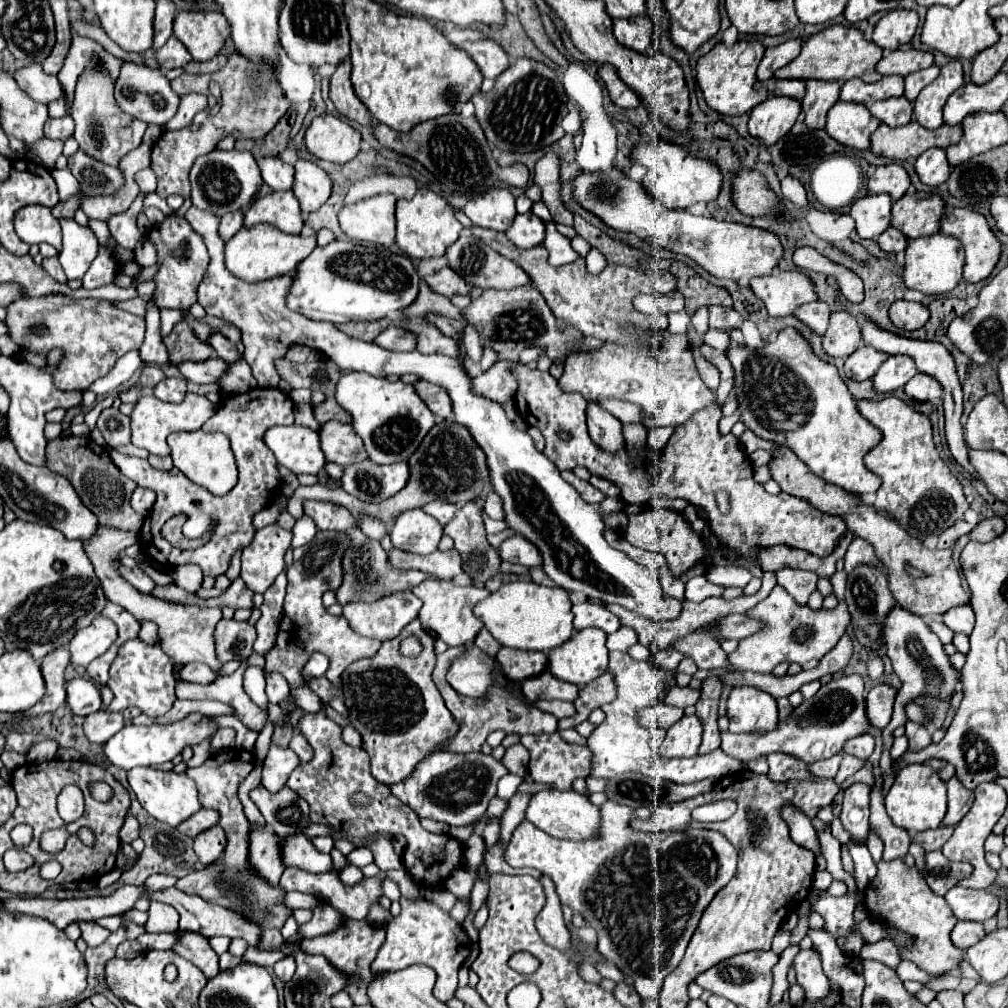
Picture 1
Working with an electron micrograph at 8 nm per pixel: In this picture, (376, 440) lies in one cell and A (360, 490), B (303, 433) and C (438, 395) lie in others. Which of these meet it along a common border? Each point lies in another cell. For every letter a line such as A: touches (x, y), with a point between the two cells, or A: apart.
A: touches (387, 464)
B: apart
C: touches (424, 402)

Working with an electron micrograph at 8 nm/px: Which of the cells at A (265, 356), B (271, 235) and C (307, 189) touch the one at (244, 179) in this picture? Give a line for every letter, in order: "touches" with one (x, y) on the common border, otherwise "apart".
A: touches (206, 210)
B: apart
C: apart

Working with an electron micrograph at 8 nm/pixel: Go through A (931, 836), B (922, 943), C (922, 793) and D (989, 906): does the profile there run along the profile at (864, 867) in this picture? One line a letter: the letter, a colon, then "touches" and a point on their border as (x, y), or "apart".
A: apart
B: touches (872, 878)
C: apart
D: apart

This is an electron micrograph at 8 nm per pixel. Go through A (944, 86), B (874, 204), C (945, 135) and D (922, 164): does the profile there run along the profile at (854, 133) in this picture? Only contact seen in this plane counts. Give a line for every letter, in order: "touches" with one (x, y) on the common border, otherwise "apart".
A: apart
B: apart
C: touches (872, 133)
D: apart

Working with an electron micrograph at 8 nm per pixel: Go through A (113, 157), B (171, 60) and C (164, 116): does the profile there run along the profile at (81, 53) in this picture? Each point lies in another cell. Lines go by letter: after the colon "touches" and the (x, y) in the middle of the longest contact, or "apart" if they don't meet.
A: touches (82, 74)
B: apart
C: touches (119, 70)

